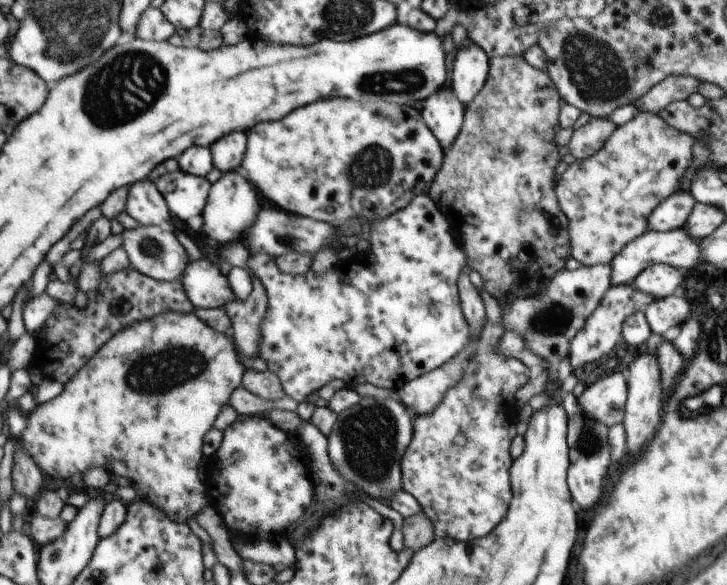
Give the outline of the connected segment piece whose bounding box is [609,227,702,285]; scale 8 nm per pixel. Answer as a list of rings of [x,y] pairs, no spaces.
[[[684,227],[671,231],[648,230],[628,244],[609,264],[612,268],[612,285],[626,284],[636,279],[642,271],[658,263],[666,263],[677,269],[694,268],[702,263],[701,240],[689,235]]]

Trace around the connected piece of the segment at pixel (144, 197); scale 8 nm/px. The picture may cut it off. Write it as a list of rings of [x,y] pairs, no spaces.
[[[150,178],[146,182],[132,186],[127,212],[140,224],[157,227],[167,226],[174,215],[168,199]]]

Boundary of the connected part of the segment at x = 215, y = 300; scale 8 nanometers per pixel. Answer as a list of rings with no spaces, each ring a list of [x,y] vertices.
[[[208,257],[192,261],[182,280],[198,309],[226,308],[237,299],[228,275]]]

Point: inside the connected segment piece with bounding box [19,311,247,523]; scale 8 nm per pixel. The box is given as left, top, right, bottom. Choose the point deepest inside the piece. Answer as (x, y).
(143, 406)

